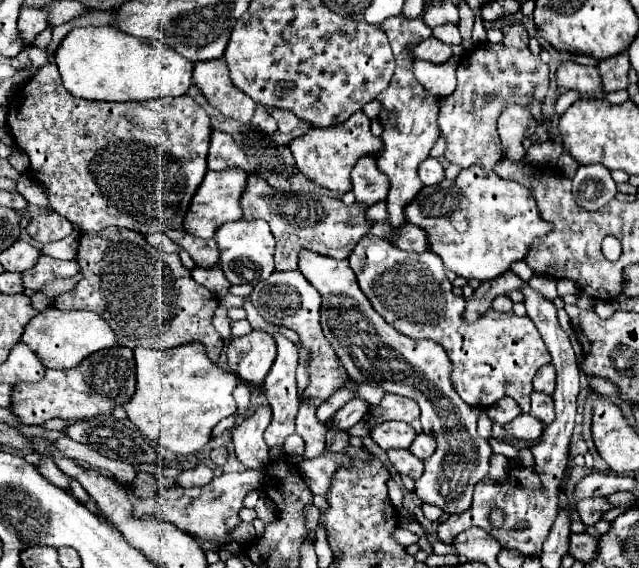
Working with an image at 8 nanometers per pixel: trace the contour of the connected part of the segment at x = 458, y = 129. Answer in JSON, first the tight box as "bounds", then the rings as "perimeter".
{"bounds":[438,24,548,170],"perimeter":[[[506,24],[502,28],[502,36],[504,38],[500,44],[486,42],[464,50],[456,70],[458,86],[454,94],[440,100],[438,124],[448,142],[444,156],[460,168],[478,164],[484,166],[484,170],[492,170],[502,160],[500,138],[496,134],[496,122],[502,110],[508,104],[528,108],[534,100],[544,104],[548,94],[548,64],[530,52],[524,24]]]}

